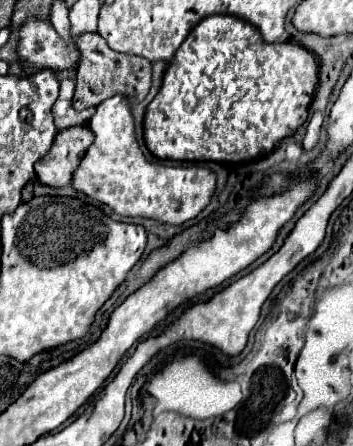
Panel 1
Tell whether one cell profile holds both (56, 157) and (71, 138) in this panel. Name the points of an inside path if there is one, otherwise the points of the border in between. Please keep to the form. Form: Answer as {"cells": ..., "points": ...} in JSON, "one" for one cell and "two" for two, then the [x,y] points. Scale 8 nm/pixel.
{"cells":"one","points":[[58,154]]}

